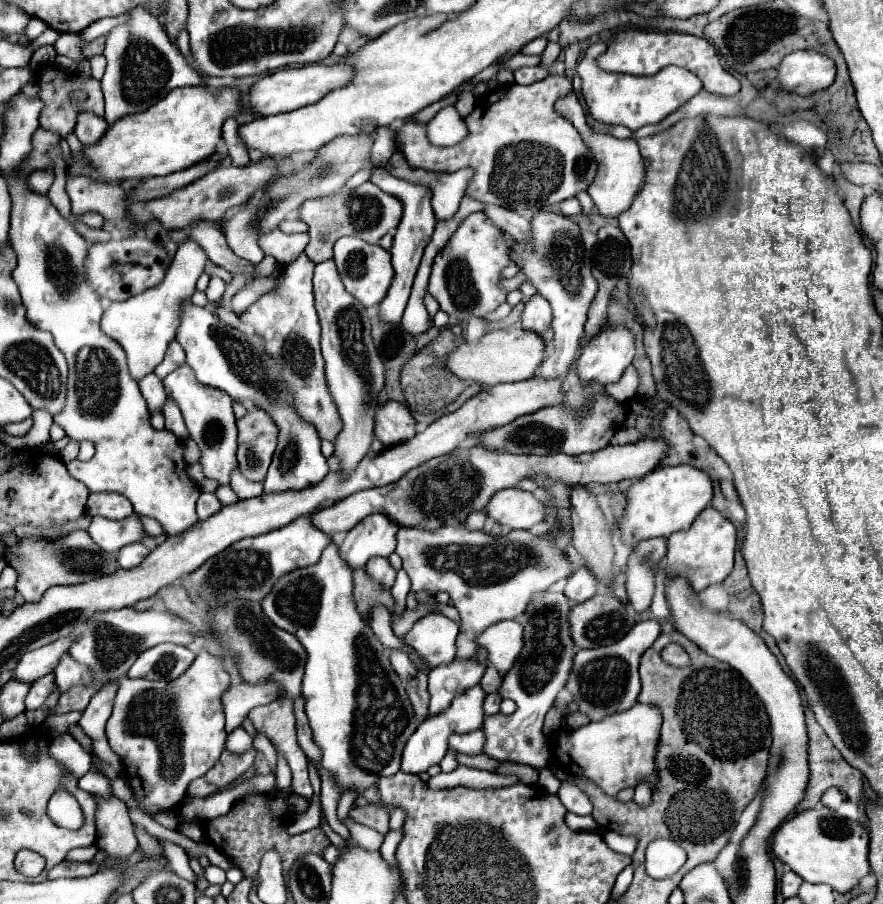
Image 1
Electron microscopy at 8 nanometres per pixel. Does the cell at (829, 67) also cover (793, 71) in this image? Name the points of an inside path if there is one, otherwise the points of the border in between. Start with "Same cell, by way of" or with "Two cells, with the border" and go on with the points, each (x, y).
Same cell, by way of (811, 60)

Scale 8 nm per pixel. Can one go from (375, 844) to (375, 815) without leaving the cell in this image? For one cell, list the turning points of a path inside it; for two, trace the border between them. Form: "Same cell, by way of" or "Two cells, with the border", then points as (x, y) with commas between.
Two cells, with the border (349, 818), (352, 818), (360, 825), (368, 825), (373, 830), (384, 835)

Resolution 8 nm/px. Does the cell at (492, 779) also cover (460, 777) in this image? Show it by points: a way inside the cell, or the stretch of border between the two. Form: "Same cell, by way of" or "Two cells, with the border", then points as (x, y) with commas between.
Same cell, by way of (476, 777)

